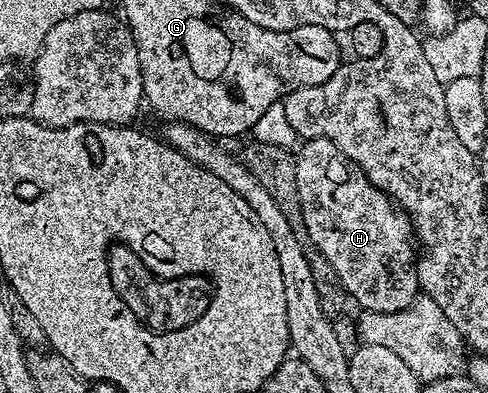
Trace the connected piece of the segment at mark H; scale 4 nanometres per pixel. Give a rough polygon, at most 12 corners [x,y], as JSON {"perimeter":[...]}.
{"perimeter":[[328,139],[295,155],[310,246],[363,311],[420,294],[406,211]]}

